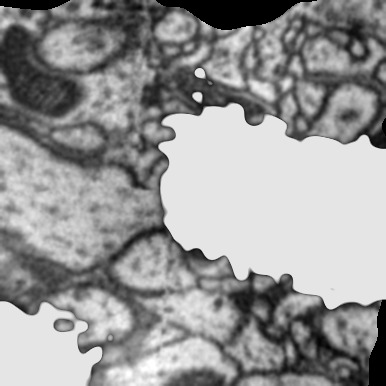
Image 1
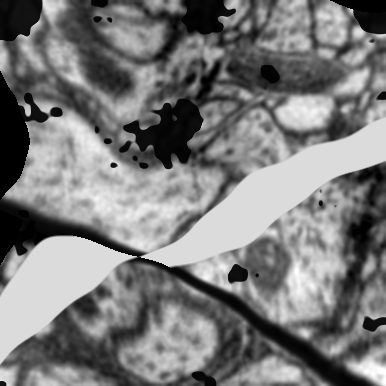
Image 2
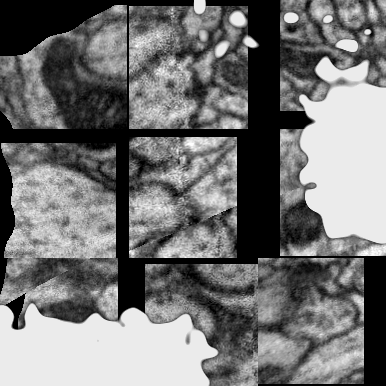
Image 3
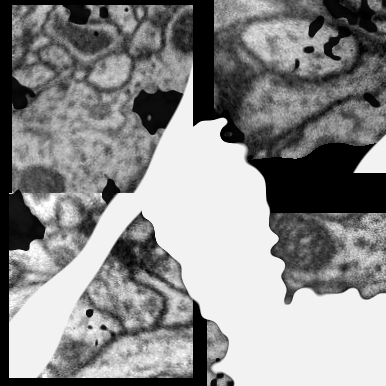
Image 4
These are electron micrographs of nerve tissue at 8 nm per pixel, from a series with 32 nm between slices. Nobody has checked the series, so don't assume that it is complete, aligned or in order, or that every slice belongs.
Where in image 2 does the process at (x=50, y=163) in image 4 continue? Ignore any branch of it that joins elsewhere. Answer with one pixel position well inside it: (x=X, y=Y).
(x=308, y=232)

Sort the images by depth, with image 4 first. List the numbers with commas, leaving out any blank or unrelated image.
4, 3, 1, 2

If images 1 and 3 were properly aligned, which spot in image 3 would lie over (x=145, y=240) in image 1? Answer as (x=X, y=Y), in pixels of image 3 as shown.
(x=185, y=236)

